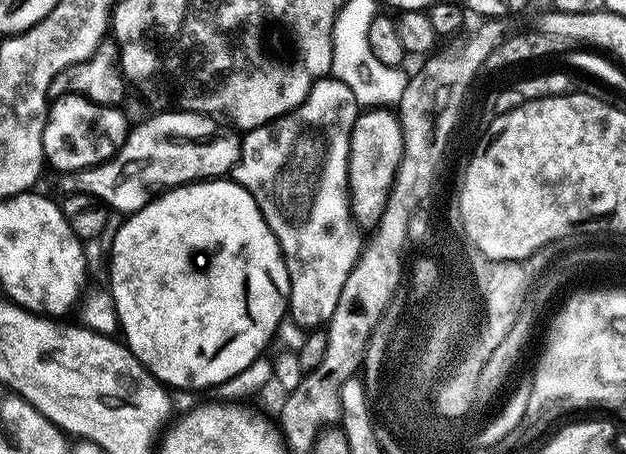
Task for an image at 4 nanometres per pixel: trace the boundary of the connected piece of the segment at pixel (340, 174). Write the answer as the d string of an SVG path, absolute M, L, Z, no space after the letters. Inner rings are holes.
M335 78L317 80L310 94L285 116L257 128L249 128L240 141L240 157L230 173L262 210L286 262L290 278L287 290L288 312L300 328L316 330L327 325L341 297L342 286L354 270L362 251L361 225L352 210L348 189L350 138L358 115L358 105L350 86Z

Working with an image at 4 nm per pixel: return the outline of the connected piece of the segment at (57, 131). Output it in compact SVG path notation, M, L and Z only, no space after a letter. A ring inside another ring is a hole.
M85 96L55 97L51 101L42 134L47 167L57 168L60 174L71 174L105 164L124 145L130 131L130 123L120 111L116 106L95 104Z

